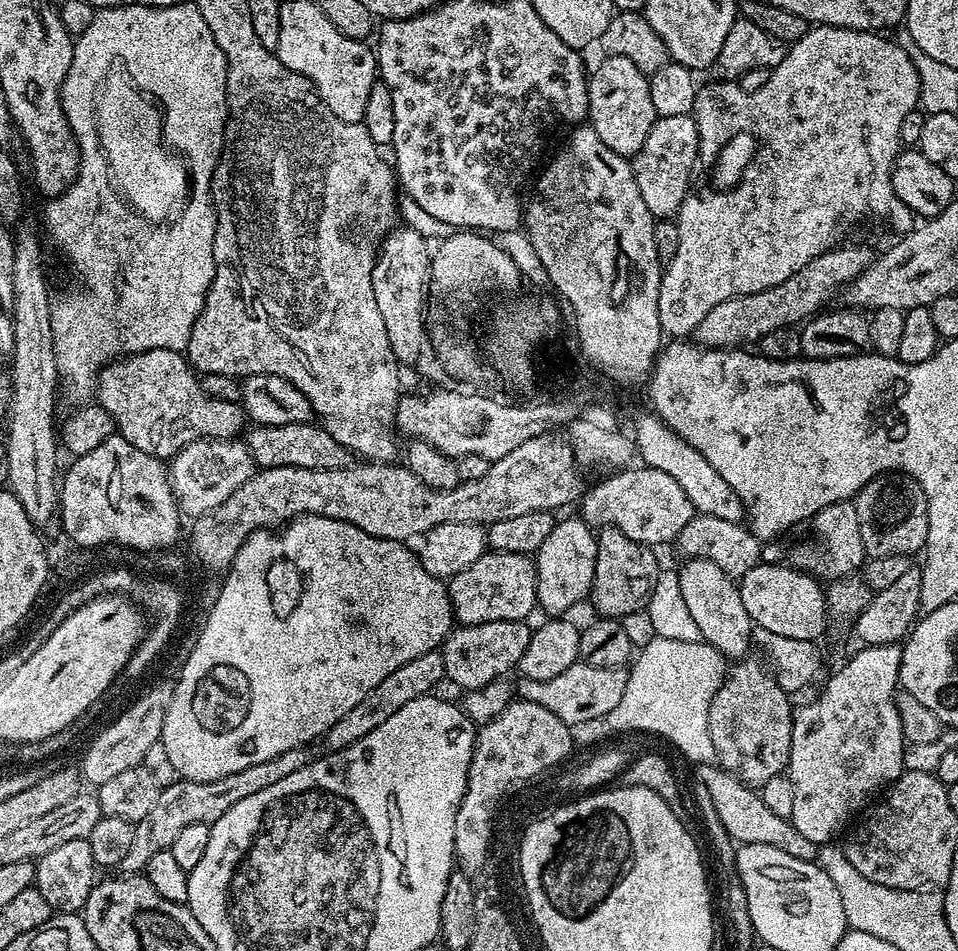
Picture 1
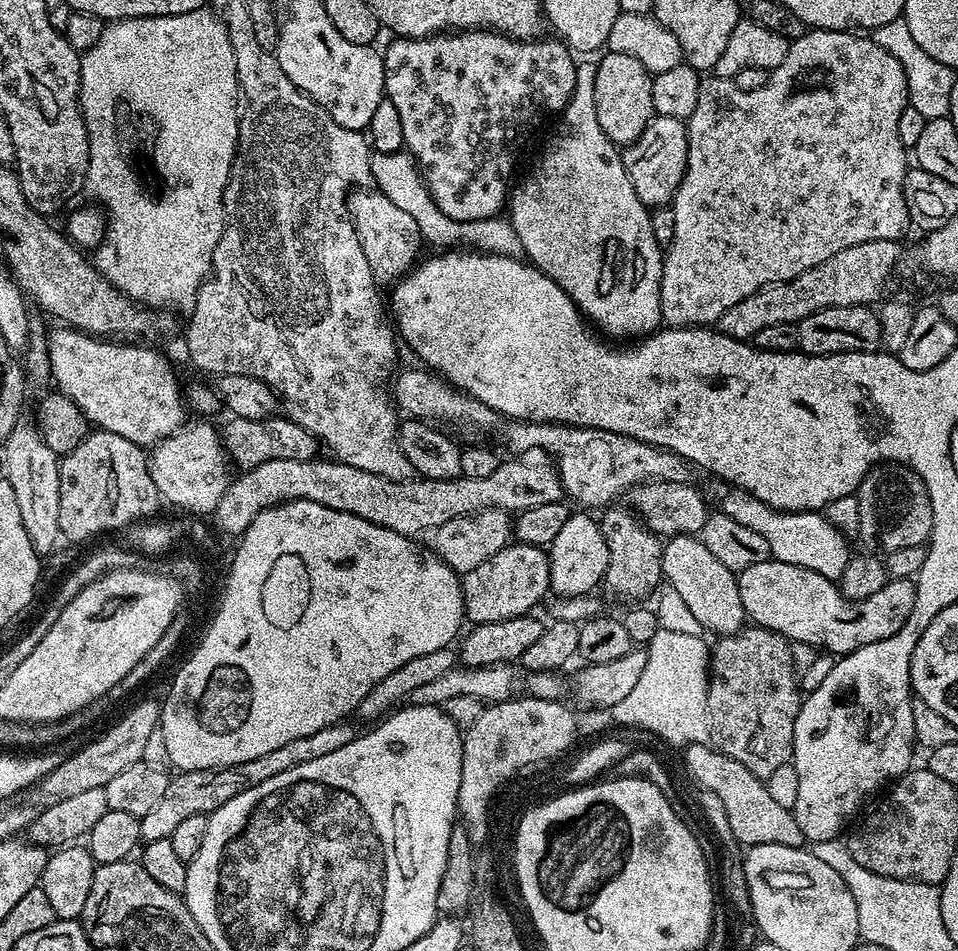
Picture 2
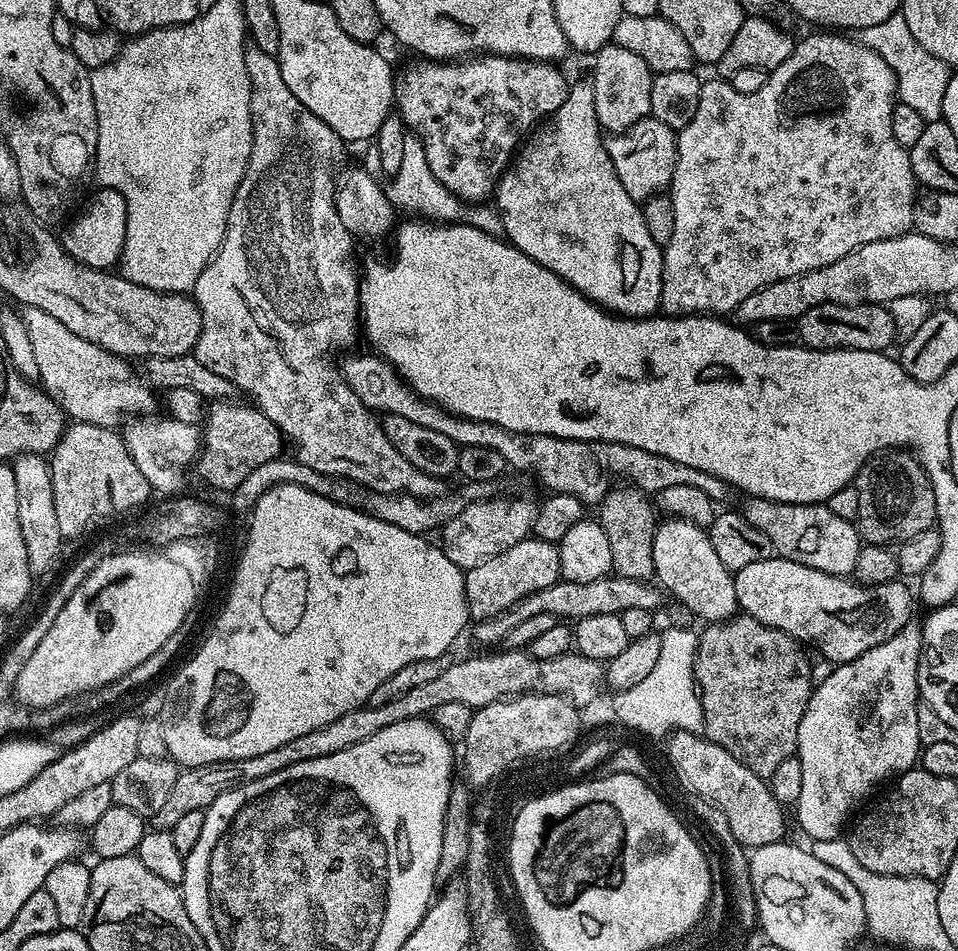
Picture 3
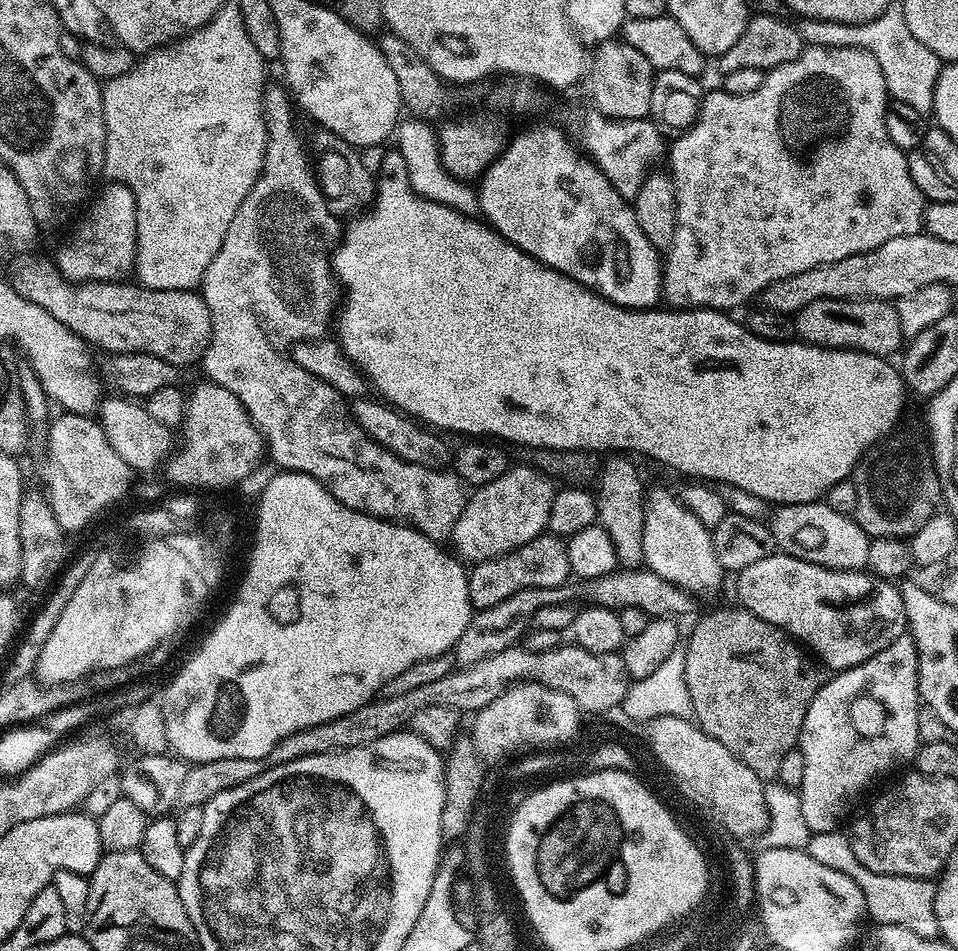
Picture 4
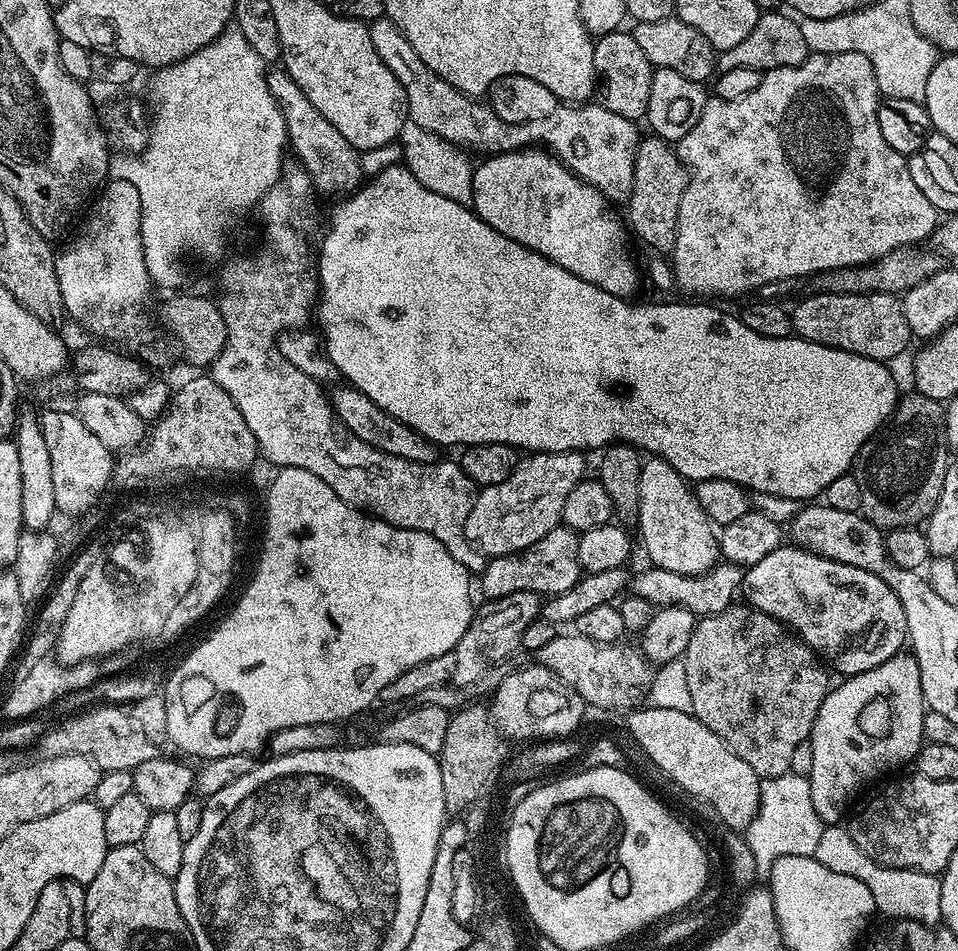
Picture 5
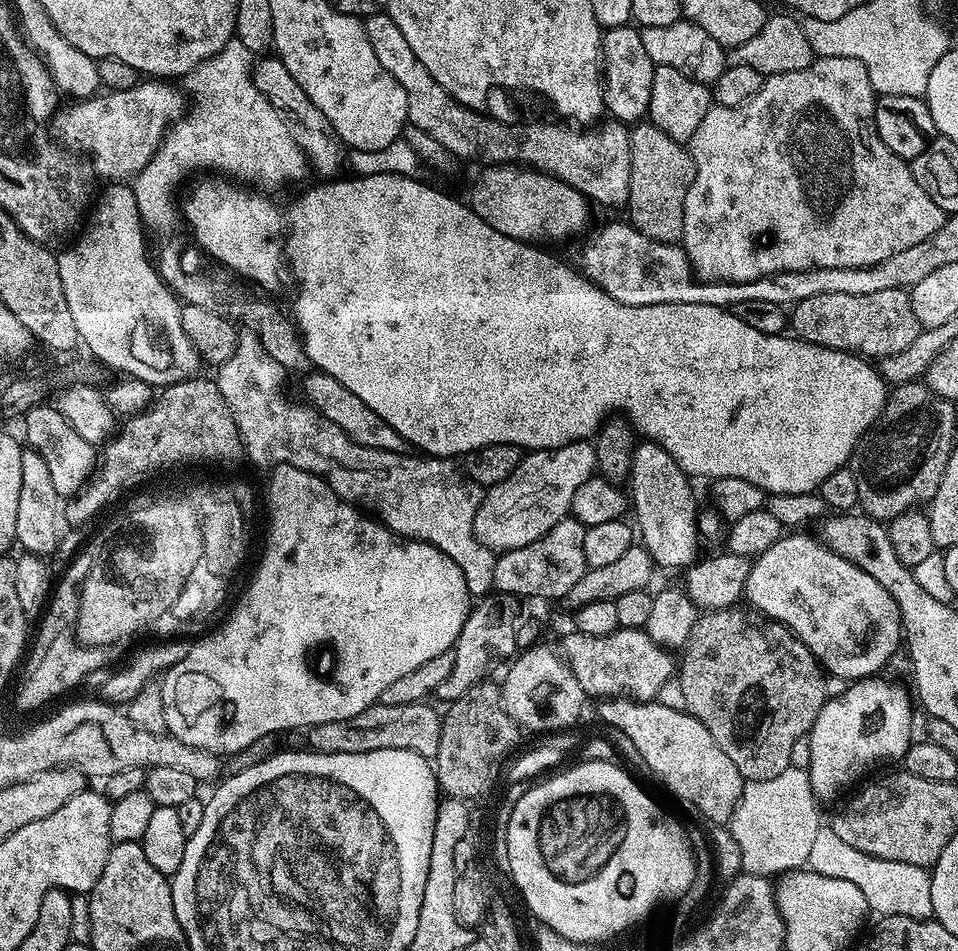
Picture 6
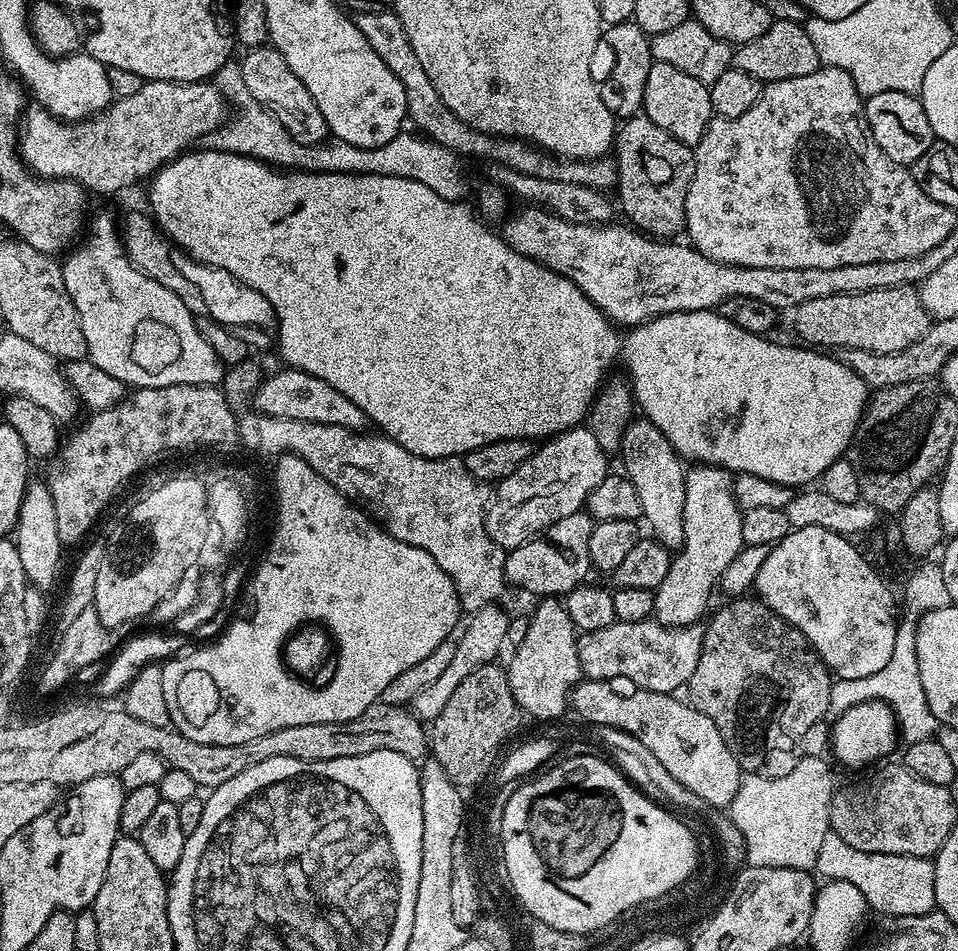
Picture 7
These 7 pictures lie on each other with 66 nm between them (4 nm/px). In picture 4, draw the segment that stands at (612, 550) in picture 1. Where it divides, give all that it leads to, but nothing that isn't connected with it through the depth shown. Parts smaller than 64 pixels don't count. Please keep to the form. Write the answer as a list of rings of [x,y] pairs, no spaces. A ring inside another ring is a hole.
[[[612,454],[600,468],[600,485],[594,488],[596,497],[596,519],[601,528],[610,534],[614,542],[617,565],[625,569],[639,569],[644,563],[642,530],[644,529],[644,501],[646,483],[636,469],[635,459],[624,454]],[[628,459],[628,460],[627,460]]]

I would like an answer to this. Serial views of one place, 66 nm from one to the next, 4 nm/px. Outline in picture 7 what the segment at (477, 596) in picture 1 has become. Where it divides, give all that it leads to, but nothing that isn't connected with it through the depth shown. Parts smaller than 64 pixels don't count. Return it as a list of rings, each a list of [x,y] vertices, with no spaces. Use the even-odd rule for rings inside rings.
[[[581,510],[554,522],[548,531],[527,540],[522,546],[511,549],[504,558],[504,578],[509,585],[529,592],[535,598],[560,598],[589,579],[590,534],[593,519]]]

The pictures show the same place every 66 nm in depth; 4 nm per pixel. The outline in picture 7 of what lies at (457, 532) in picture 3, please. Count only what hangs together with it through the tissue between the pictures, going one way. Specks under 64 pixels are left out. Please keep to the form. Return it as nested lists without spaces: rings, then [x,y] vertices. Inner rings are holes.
[[[586,426],[571,428],[569,432],[562,432],[541,443],[533,451],[532,457],[522,462],[522,466],[518,466],[514,474],[510,474],[510,478],[495,485],[486,516],[486,530],[490,538],[494,538],[500,548],[511,550],[547,532],[550,526],[554,526],[554,522],[562,522],[562,518],[570,518],[570,514],[581,511],[587,505],[590,490],[594,490],[594,486],[598,486],[598,482],[602,482],[602,478],[610,474],[608,460],[609,453],[598,446],[598,438],[594,438],[594,434]]]

